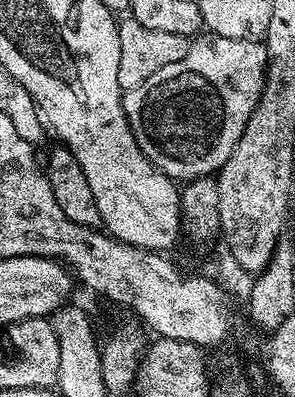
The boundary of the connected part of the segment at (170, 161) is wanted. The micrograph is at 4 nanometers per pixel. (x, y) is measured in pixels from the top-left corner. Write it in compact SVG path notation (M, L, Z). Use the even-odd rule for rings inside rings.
M204 35L189 44L185 58L162 67L162 71L154 71L146 83L127 90L122 97L124 114L148 160L156 164L167 177L187 183L195 177L215 174L224 166L226 159L230 159L238 139L242 139L242 133L246 131L267 77L268 46L263 40Z

